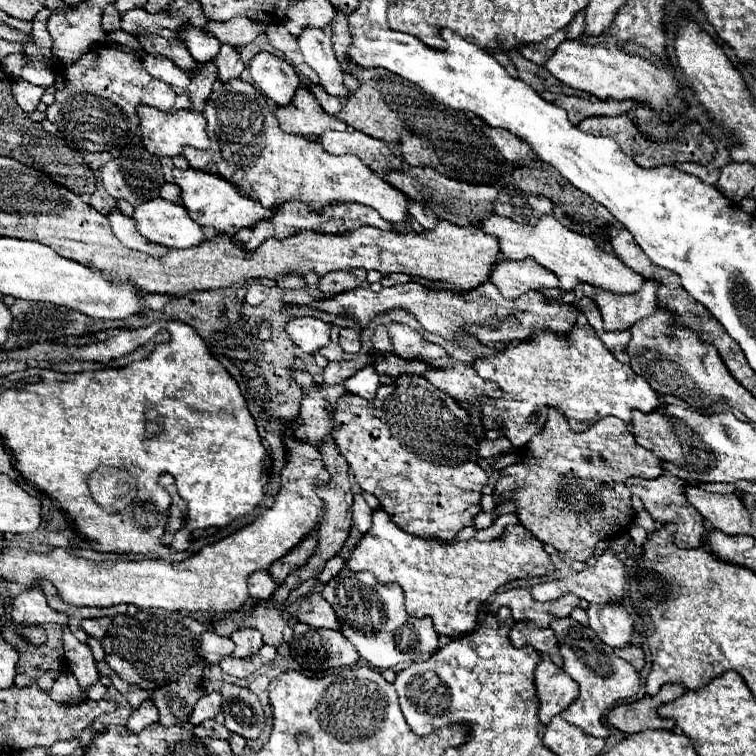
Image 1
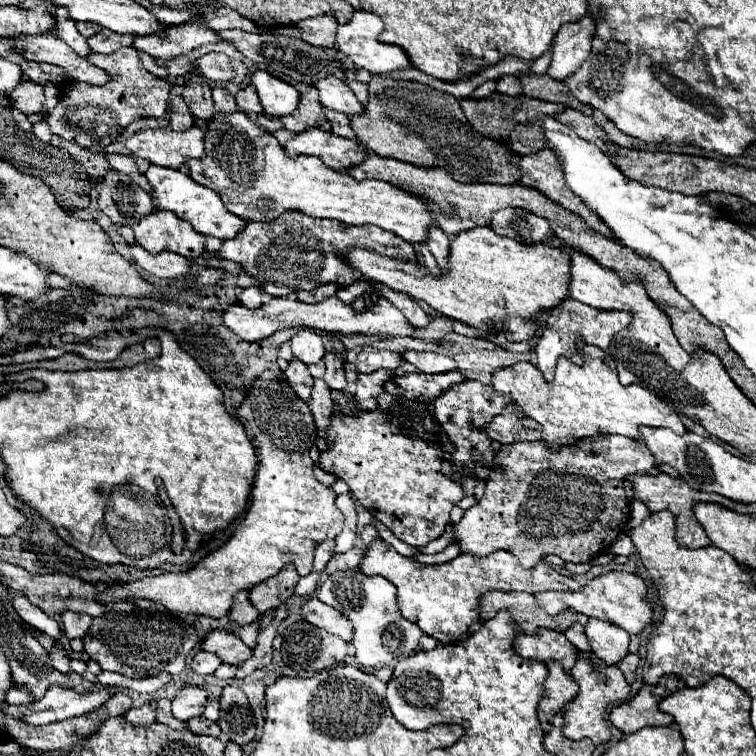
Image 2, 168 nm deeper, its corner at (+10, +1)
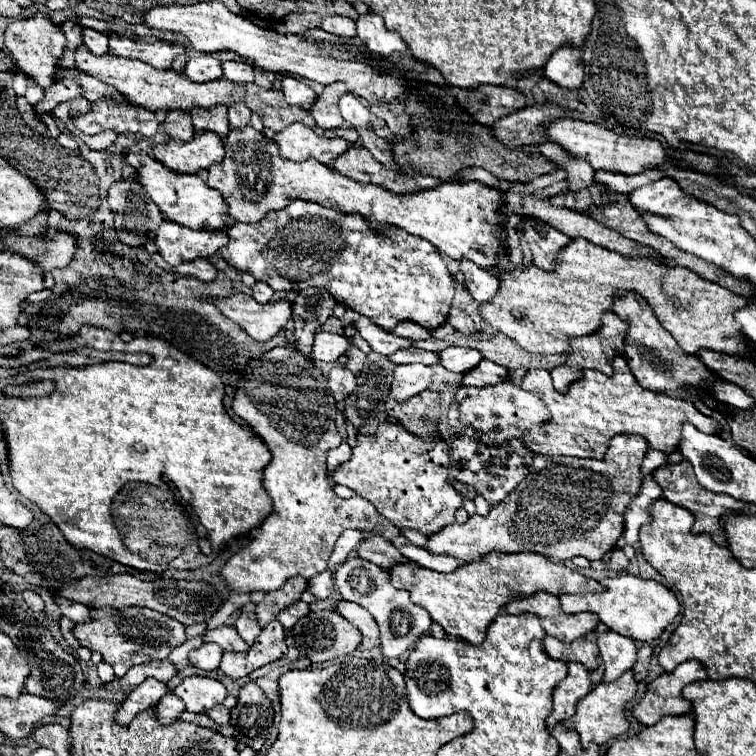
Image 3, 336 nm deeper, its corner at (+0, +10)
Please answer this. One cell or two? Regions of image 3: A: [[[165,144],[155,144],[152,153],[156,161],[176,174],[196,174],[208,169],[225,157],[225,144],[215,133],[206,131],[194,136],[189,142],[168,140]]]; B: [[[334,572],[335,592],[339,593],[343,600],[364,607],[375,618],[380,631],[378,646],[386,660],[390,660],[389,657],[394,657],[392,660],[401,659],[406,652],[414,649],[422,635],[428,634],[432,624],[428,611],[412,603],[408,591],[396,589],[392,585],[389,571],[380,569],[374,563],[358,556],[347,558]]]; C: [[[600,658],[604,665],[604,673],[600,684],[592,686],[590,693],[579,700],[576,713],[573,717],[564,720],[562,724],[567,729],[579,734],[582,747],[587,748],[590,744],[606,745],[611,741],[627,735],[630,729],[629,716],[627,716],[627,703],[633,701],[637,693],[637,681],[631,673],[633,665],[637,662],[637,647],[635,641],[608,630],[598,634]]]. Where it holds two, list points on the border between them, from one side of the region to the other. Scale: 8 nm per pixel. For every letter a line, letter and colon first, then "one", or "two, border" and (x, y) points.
A: one
B: one
C: two, border (629, 671), (623, 672), (610, 682), (601, 682)

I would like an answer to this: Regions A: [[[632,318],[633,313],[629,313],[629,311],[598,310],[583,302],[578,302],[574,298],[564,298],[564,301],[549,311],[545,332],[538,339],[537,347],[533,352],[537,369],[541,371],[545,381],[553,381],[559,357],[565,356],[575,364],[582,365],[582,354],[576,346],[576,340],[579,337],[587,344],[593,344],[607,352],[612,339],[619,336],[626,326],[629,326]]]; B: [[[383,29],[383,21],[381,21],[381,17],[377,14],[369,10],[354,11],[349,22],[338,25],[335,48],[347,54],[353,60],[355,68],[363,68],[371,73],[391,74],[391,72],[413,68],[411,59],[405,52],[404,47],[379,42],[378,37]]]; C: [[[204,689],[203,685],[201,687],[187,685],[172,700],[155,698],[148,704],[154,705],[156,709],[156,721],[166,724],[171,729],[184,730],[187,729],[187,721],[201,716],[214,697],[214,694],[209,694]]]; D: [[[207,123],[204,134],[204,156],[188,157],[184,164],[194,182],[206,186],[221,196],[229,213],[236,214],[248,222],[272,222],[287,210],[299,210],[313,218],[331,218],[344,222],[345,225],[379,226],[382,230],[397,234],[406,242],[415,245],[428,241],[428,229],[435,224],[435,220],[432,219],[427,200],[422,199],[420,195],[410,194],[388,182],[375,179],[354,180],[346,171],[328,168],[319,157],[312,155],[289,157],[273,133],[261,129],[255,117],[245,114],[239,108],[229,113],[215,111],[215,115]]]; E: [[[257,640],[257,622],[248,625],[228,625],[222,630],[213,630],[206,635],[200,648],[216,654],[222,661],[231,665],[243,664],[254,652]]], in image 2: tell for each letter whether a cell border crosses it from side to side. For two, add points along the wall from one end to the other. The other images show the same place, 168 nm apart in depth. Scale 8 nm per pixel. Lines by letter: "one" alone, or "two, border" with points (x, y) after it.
A: one
B: one
C: two, border (172, 700), (172, 715), (185, 723)
D: one
E: two, border (224, 629), (238, 635), (253, 649)

